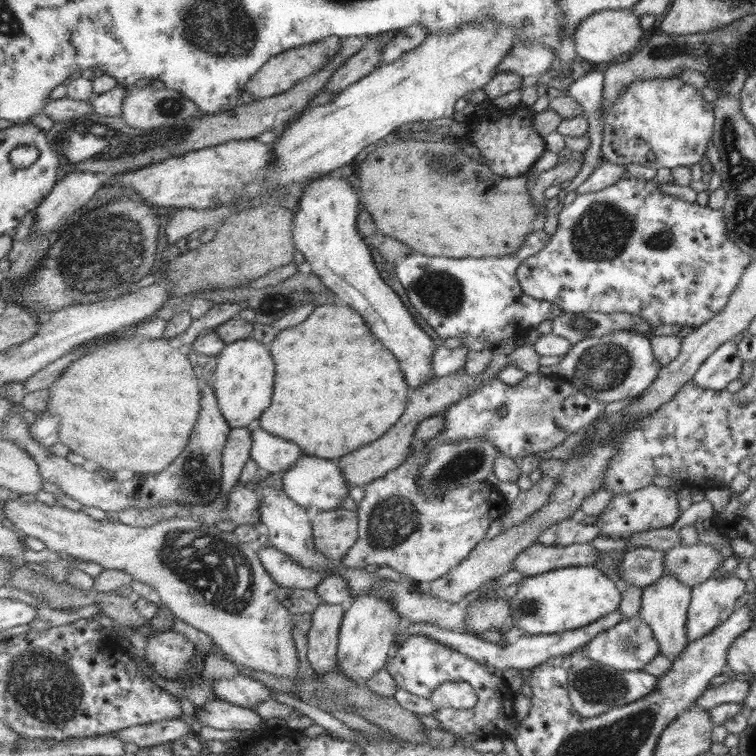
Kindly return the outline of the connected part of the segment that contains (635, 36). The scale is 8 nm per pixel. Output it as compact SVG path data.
M629 9L603 10L591 14L575 25L575 54L589 63L607 64L613 61L615 56L630 54L633 48L642 43L648 33L644 32L638 23L638 15L631 14Z

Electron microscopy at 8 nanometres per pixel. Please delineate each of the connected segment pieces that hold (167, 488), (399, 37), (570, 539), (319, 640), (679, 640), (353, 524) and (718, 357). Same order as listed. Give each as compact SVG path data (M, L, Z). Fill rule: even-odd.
M204 382L202 386L203 412L199 424L191 434L190 445L183 454L171 463L169 468L159 474L135 474L125 482L106 480L97 471L89 472L82 465L73 464L65 457L59 457L49 448L33 440L30 426L19 414L11 411L5 420L5 437L23 451L27 451L39 466L41 477L56 485L61 491L87 507L94 506L103 511L122 511L125 509L149 509L163 505L207 506L218 501L223 494L223 452L229 442L232 427L227 423L219 409L218 398L214 389ZM206 385L206 388L205 388Z
M415 24L409 28L403 29L401 33L396 33L383 49L383 62L379 67L389 65L394 61L399 61L404 53L417 49L419 45L427 40L429 36L426 26Z
M569 519L549 526L541 532L537 543L544 546L565 547L571 544L590 543L600 530L594 525L583 525L578 519Z
M322 602L318 609L311 613L313 624L305 633L305 647L306 660L312 673L326 674L329 670L339 668L338 644L345 610L346 605Z
M662 572L653 584L642 587L638 616L651 629L660 653L669 660L689 644L684 635L687 607L690 601L690 587L681 584L675 577Z
M339 506L336 509L311 513L315 545L329 559L343 560L358 542L358 514Z
M736 339L721 343L700 365L692 376L692 383L699 388L723 390L730 380L741 372L741 358L737 355Z

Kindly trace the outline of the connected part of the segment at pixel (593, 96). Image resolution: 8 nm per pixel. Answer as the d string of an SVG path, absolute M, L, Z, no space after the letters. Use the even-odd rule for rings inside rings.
M591 71L587 72L585 76L574 80L567 88L566 93L570 99L581 105L582 115L589 122L587 133L589 146L582 155L583 166L575 175L575 178L571 179L570 184L563 189L566 194L574 191L581 182L587 180L592 168L602 160L599 151L602 139L603 120L605 119L602 114L602 94L605 80L606 76L601 71Z

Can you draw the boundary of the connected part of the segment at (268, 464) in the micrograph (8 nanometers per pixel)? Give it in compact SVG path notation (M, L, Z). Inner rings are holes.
M254 425L253 429L253 450L251 459L259 466L259 471L267 474L284 474L297 461L307 458L307 453L296 443L284 440L275 434L270 434L266 430Z

